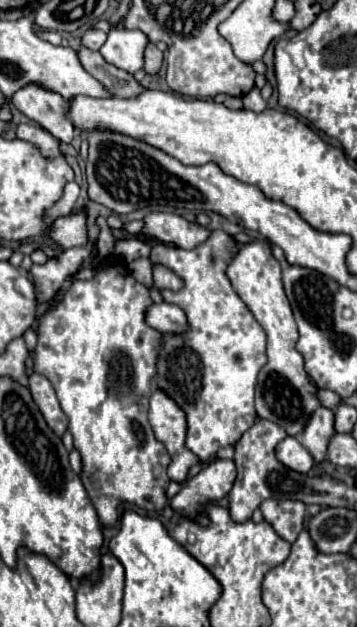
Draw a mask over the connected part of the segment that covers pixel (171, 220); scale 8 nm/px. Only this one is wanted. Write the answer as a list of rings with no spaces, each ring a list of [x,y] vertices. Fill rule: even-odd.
[[[151,212],[143,218],[143,224],[145,226],[141,234],[145,234],[147,238],[163,244],[173,244],[183,250],[191,250],[197,244],[203,244],[211,234],[207,228],[191,224],[185,218],[169,212]]]

